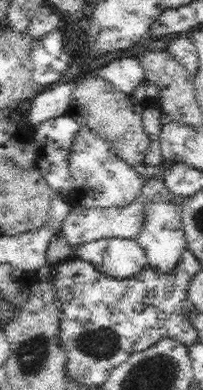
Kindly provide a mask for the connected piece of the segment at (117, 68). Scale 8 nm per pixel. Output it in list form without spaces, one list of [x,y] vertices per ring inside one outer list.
[[[120,57],[94,72],[94,76],[114,83],[122,92],[132,93],[144,77],[139,58]]]

